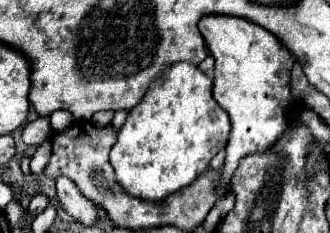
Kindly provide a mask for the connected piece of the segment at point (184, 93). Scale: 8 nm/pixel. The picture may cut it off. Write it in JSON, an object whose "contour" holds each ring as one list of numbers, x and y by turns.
{"contour":[[172,65,162,81,150,85,150,93,130,111,110,151,110,163,126,193,162,201,190,185,210,165,210,159,228,143,228,113,212,97,212,81,196,65]]}

